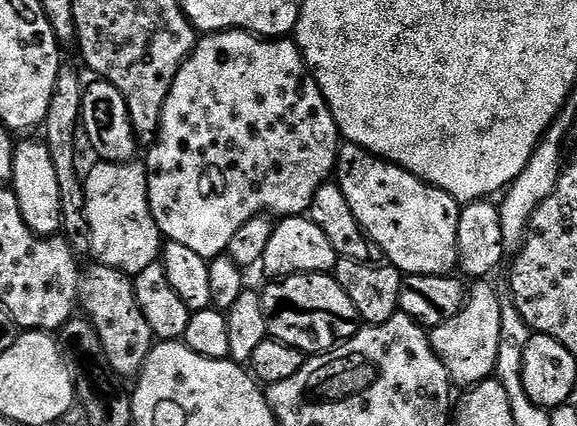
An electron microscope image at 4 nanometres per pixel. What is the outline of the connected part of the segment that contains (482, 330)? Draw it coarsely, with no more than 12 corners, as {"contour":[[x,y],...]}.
{"contour":[[471,283],[466,306],[429,329],[455,385],[495,375],[503,297]]}

